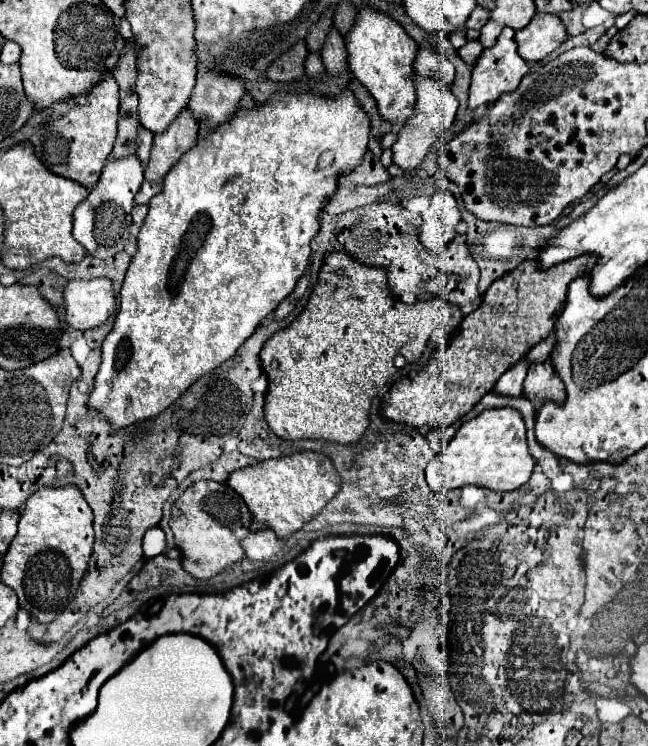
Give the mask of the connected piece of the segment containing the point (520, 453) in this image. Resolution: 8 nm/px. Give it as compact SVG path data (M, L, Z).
M488 409L476 419L466 421L456 437L428 463L428 487L440 495L464 485L486 487L492 491L514 491L528 483L534 469L534 459L528 453L524 419L514 409Z

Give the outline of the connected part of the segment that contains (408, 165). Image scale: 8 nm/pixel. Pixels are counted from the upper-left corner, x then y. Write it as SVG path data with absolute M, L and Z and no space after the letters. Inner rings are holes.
M416 75L414 81L416 81L416 95L418 95L416 111L406 121L406 125L400 127L398 141L392 147L392 153L394 153L392 161L398 167L402 167L404 171L416 169L424 161L428 149L434 143L444 139L442 133L446 133L452 127L452 123L456 119L456 111L458 111L458 99L452 95L450 89L444 89L442 85L436 85L436 81L424 81L424 77L420 77L420 75Z

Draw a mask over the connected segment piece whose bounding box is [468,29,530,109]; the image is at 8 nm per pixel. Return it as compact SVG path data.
M502 29L498 43L484 51L478 59L478 63L474 65L472 71L472 85L470 85L470 99L468 99L468 107L470 109L478 109L480 105L490 105L494 101L500 99L500 95L504 93L512 93L518 89L522 77L530 71L528 63L518 55L516 49L516 41L514 41L514 29Z

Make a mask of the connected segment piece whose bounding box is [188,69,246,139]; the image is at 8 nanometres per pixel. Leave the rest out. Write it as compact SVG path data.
M200 69L194 93L188 101L188 109L198 121L198 139L204 139L218 125L230 121L244 93L246 89L240 81L212 73L210 69Z

